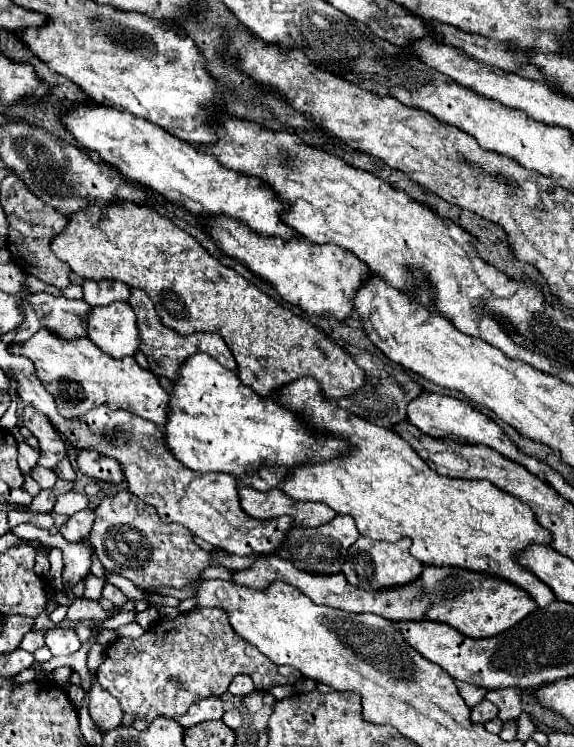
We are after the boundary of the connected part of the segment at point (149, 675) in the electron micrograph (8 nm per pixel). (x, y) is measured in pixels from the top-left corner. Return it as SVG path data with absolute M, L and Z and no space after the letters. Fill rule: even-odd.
M154 609L136 611L135 616L137 623L148 631L138 639L116 639L108 647L108 657L98 669L100 685L120 701L124 711L122 727L132 727L134 719L150 723L158 715L184 715L192 703L210 695L224 695L230 681L240 673L250 675L258 691L286 685L290 673L292 683L300 677L300 671L274 665L254 645L236 637L222 609L194 609L180 613L172 621L158 621L160 615Z

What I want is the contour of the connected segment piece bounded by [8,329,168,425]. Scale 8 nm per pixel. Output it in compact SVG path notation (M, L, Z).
M46 329L36 333L30 341L24 341L24 345L10 343L8 349L28 357L34 363L36 377L54 395L58 411L66 419L82 417L88 409L108 403L112 409L130 411L156 425L166 421L164 407L168 405L168 393L160 387L158 379L150 371L138 367L134 357L114 359L104 355L104 351L86 337L64 341L64 337L56 337L56 333L48 333Z

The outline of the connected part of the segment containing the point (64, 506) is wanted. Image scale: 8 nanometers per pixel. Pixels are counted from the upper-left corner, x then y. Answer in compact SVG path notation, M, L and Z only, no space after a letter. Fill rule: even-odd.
M72 491L72 495L70 495L70 493L68 493L68 495L58 495L52 513L60 513L60 515L70 517L70 515L82 511L82 509L86 509L86 507L88 507L86 495Z

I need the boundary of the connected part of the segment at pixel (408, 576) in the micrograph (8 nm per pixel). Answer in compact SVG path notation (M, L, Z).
M358 537L358 541L348 549L348 557L342 571L348 577L348 581L352 581L352 585L358 585L362 589L382 589L410 583L422 573L422 563L416 561L408 551L410 543L412 541L408 539L402 539L398 543L386 543L372 541L370 537Z

